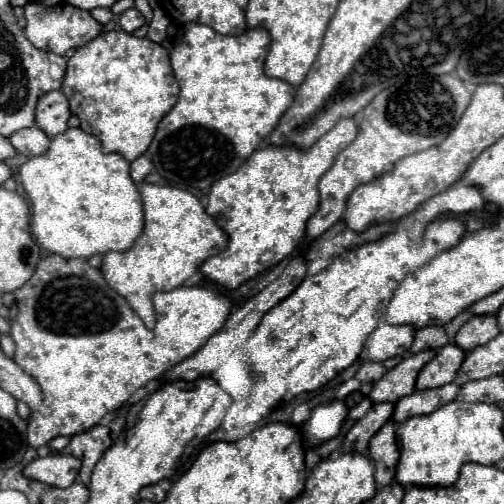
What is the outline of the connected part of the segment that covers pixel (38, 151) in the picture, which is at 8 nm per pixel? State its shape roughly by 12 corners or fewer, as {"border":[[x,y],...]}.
{"border":[[38,127],[20,129],[8,137],[26,155],[42,155],[50,137]]}

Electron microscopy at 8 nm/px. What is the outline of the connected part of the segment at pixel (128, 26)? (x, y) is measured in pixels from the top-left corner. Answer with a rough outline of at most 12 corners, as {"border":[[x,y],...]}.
{"border":[[126,9],[118,19],[126,33],[136,31],[146,21],[138,9]]}

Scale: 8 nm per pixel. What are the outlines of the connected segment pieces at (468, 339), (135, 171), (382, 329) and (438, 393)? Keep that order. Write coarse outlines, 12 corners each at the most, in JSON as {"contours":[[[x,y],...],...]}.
{"contours":[[[474,315],[456,333],[470,351],[500,333],[494,315]],[[140,155],[130,163],[130,175],[142,183],[150,173],[150,159]],[[380,321],[368,335],[372,361],[406,355],[416,329]],[[456,383],[414,391],[396,403],[392,421],[432,413],[454,401]]]}

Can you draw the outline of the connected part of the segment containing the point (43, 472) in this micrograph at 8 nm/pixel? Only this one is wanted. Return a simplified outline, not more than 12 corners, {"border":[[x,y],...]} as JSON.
{"border":[[72,455],[36,457],[24,477],[52,487],[68,487],[80,471]]}

